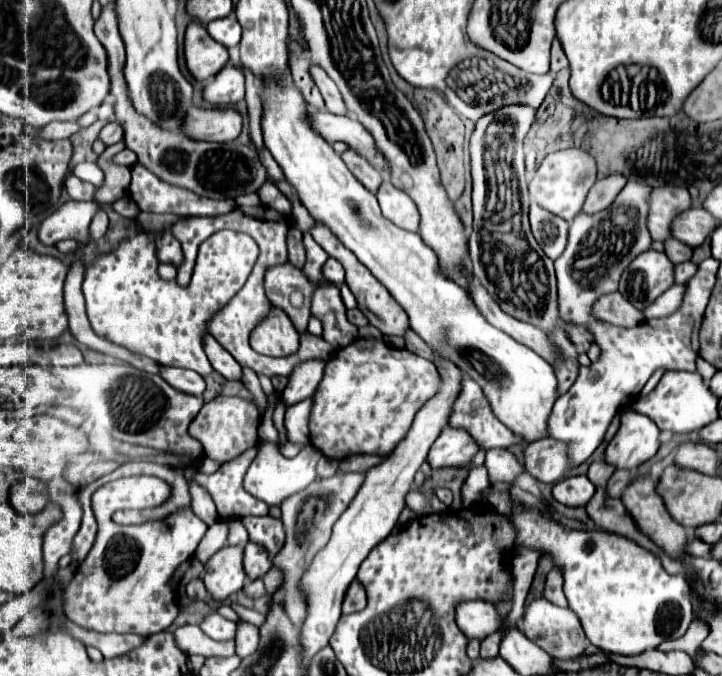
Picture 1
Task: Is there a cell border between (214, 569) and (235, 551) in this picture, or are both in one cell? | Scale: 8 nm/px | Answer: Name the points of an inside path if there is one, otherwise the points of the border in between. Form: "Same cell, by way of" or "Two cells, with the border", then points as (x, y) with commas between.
Same cell, by way of (218, 557)

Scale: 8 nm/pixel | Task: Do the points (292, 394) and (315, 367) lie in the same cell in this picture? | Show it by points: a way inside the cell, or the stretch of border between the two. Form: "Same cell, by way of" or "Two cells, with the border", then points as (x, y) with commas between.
Same cell, by way of (296, 388)

